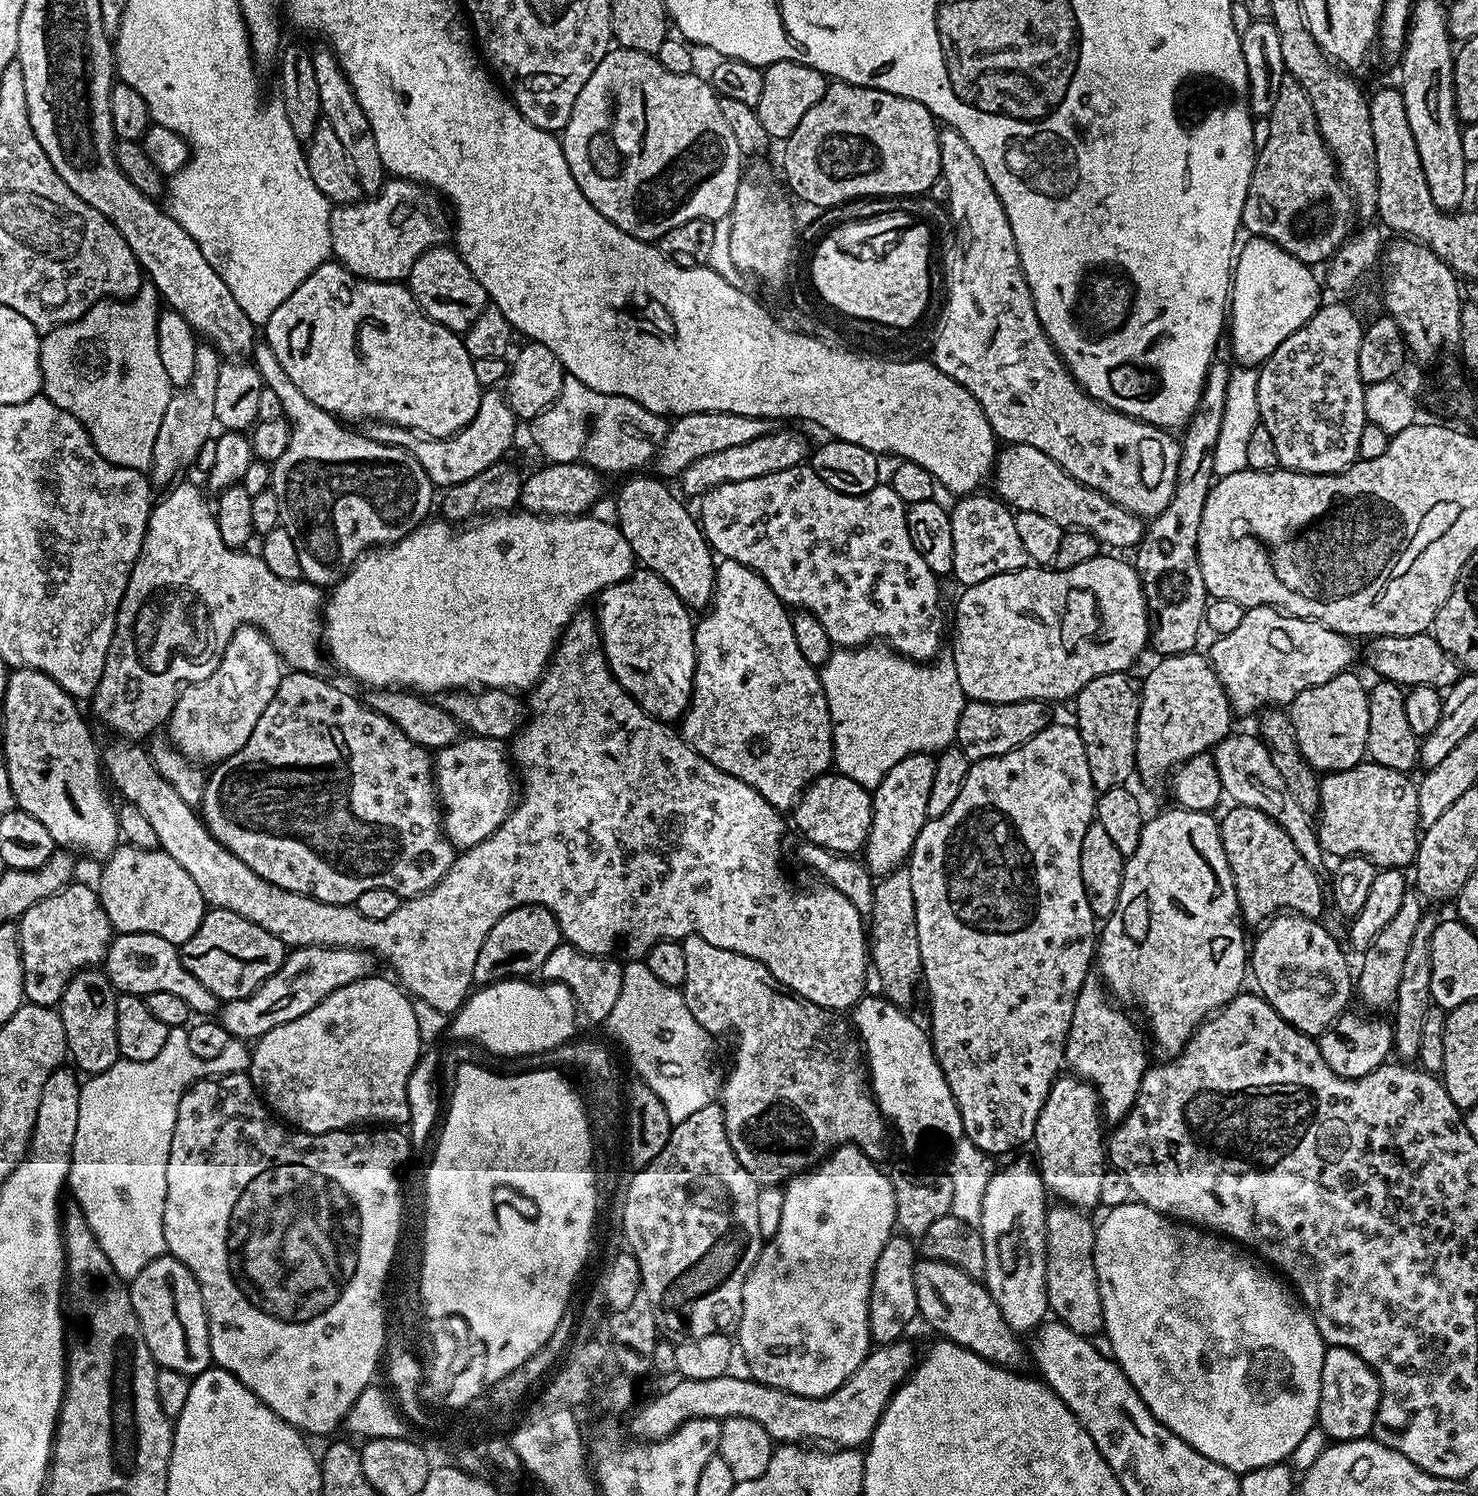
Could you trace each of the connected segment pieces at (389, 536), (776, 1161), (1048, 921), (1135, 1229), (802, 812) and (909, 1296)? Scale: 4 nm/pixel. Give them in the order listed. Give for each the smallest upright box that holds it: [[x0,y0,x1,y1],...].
[[250,342,434,586],[681,936,886,1186],[907,722,1098,1154],[1094,1202,1326,1474],[790,770,872,854],[868,1234,918,1345]]

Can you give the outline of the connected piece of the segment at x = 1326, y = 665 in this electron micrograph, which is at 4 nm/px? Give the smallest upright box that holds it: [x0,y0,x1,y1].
[1206,608,1358,717]

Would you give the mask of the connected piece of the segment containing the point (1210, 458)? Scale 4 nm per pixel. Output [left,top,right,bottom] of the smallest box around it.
[1134,358,1232,657]

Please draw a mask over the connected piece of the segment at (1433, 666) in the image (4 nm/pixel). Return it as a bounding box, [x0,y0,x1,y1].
[1362,632,1462,690]

